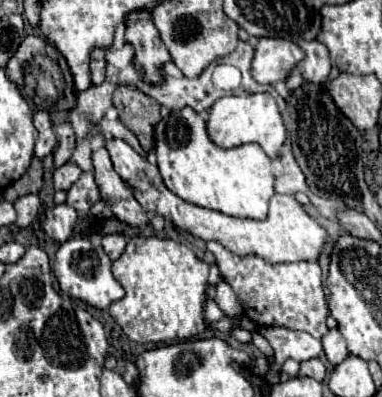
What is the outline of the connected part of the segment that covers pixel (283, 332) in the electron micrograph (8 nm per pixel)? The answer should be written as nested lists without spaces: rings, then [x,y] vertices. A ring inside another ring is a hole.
[[[259,328],[259,332],[269,340],[269,344],[275,350],[275,362],[271,364],[271,374],[275,374],[273,368],[277,368],[277,374],[281,372],[281,364],[287,358],[293,358],[297,362],[305,362],[311,358],[319,358],[323,352],[321,340],[313,338],[307,332],[287,330],[287,328]]]

